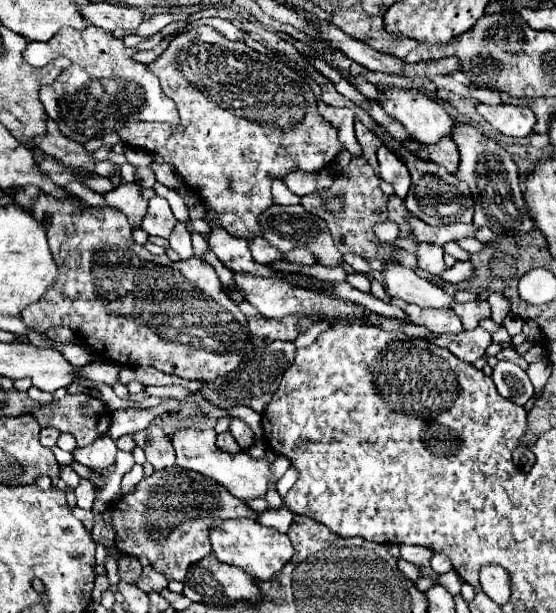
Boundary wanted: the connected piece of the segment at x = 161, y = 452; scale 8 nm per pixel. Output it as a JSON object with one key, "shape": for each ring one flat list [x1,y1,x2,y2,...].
{"shape":[[153,422,145,430,147,430,147,446,143,446,143,450,145,450,147,462,151,462,155,470,171,468,175,464,175,452,169,436]]}

